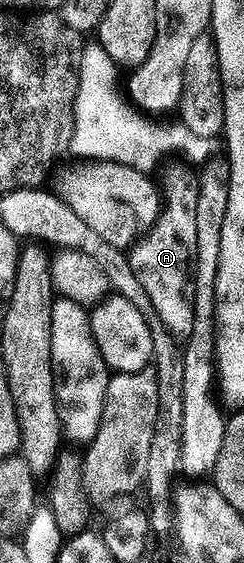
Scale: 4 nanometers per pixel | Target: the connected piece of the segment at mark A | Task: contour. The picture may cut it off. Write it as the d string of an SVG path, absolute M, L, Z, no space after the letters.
M177 177L163 189L164 203L157 221L128 252L131 267L138 275L152 306L159 313L163 326L176 339L191 335L193 310L193 256L195 255L195 199L197 181Z

